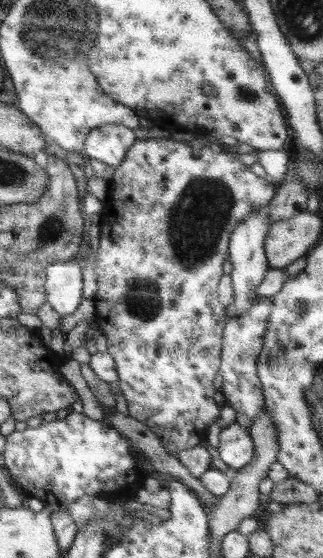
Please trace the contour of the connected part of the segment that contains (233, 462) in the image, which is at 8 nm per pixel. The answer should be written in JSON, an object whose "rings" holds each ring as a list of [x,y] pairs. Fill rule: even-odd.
{"rings":[[[235,422],[221,430],[218,450],[221,461],[234,472],[253,459],[254,441],[248,429]]]}

